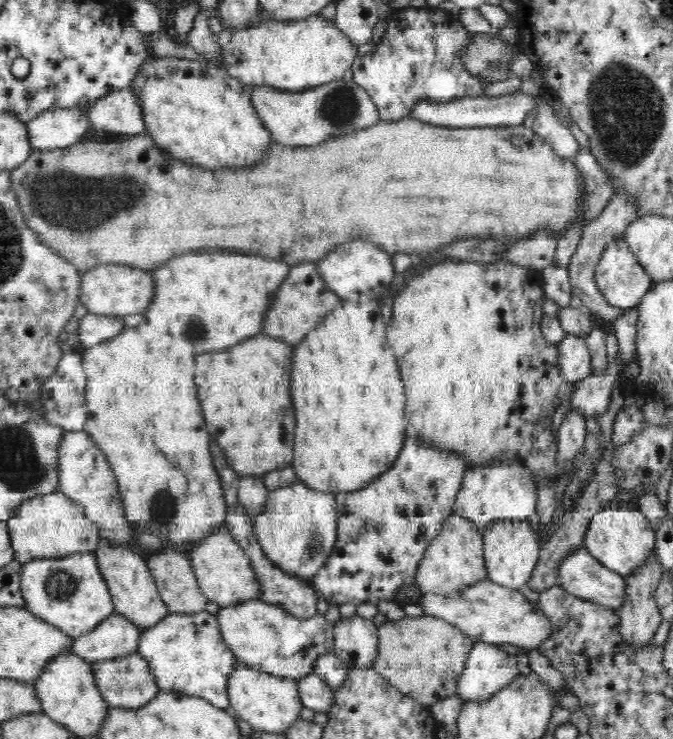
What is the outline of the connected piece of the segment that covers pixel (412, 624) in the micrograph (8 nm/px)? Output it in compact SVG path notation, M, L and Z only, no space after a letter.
M428 615L413 618L405 616L398 621L388 620L379 627L379 650L371 668L379 672L394 688L429 708L448 696L456 695L459 676L474 645L475 642L467 634L442 618Z

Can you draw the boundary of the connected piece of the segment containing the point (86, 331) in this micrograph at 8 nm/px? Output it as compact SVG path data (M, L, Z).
M88 314L79 322L80 345L86 349L117 336L126 326L120 317Z

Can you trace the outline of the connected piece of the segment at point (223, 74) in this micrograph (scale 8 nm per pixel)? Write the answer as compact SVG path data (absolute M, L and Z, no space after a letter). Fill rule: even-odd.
M174 57L147 58L138 67L135 79L129 86L139 95L146 133L160 149L188 165L210 170L252 167L267 155L266 150L270 150L268 146L274 143L271 132L263 125L252 105L251 90L244 90L240 80L216 64Z

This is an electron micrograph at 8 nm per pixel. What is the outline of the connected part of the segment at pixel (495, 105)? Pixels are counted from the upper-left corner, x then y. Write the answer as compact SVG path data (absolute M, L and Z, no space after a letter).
M477 96L468 97L464 100L452 100L451 103L436 104L422 102L411 108L410 118L420 120L426 124L446 126L448 128L472 128L472 127L511 127L522 125L526 114L534 110L534 102L528 96L497 97Z

